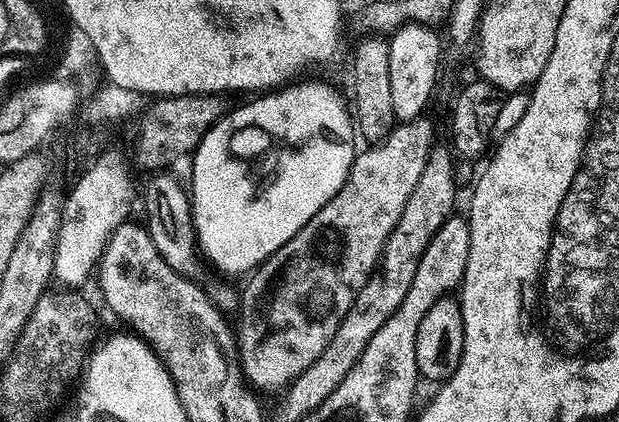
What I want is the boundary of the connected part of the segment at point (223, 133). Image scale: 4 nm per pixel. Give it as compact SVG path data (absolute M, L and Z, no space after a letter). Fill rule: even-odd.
M303 81L300 85L295 84L291 83L286 87L264 92L256 96L259 97L256 101L251 101L248 105L233 110L232 113L231 110L224 112L221 120L203 136L193 154L195 162L191 165L191 185L189 184L191 218L195 221L195 232L202 254L206 258L208 256L223 273L250 274L268 257L274 255L282 245L289 243L289 239L293 239L293 235L297 235L297 231L301 231L301 227L305 227L305 223L309 223L309 219L313 219L313 215L317 215L317 211L321 211L321 207L325 207L325 203L329 203L329 199L333 199L337 191L341 191L351 170L351 164L355 162L357 148L355 149L354 143L351 142L351 136L354 138L357 130L356 123L349 112L348 102L346 100L343 102L342 95L333 86L326 85L323 81Z

